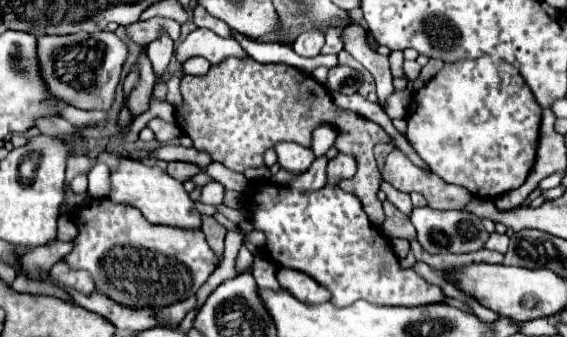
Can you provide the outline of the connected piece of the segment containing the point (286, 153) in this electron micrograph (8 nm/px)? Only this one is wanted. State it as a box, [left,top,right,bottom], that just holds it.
[274,143,314,173]

